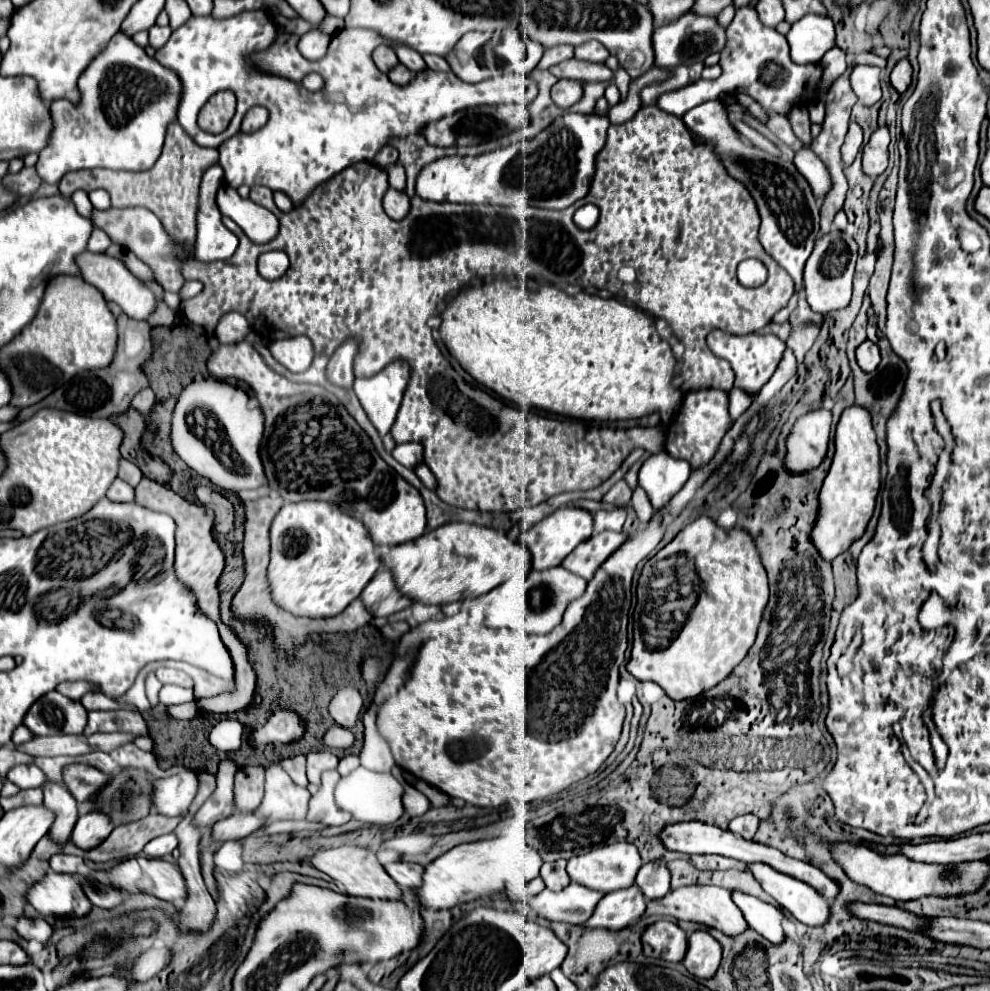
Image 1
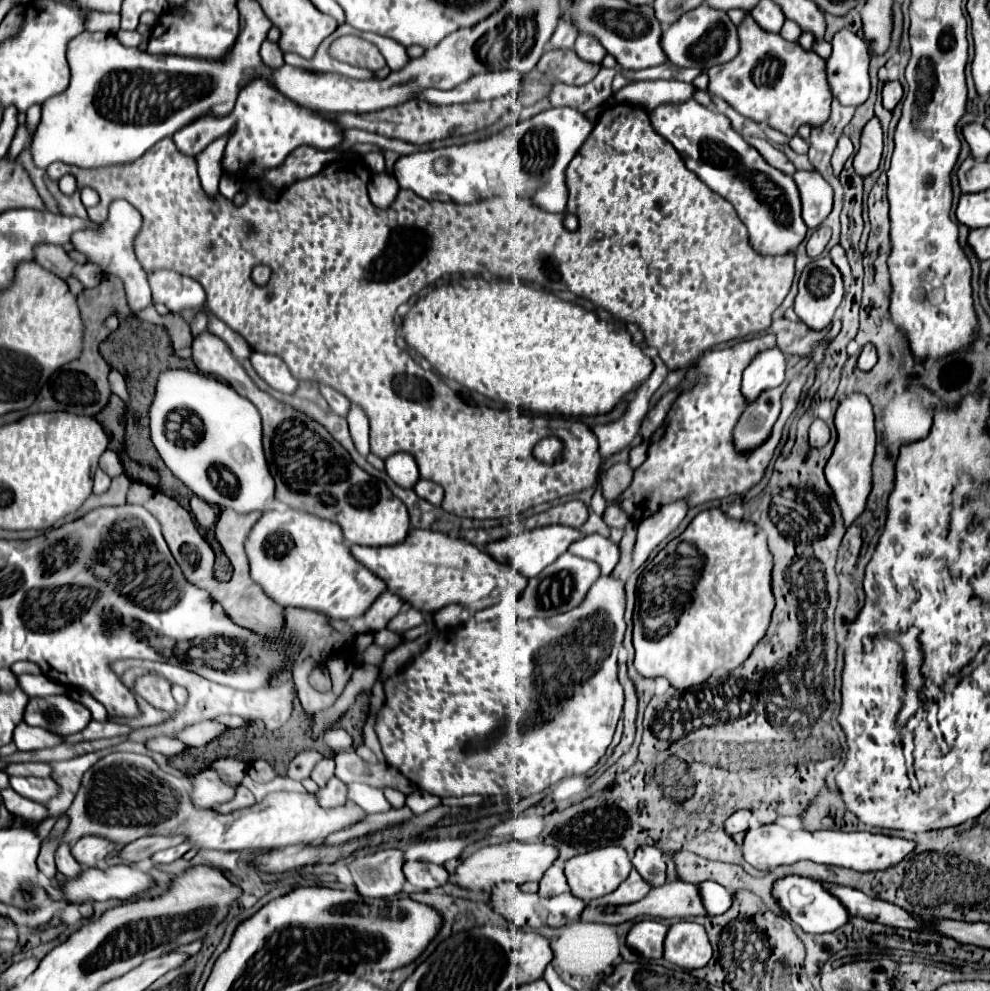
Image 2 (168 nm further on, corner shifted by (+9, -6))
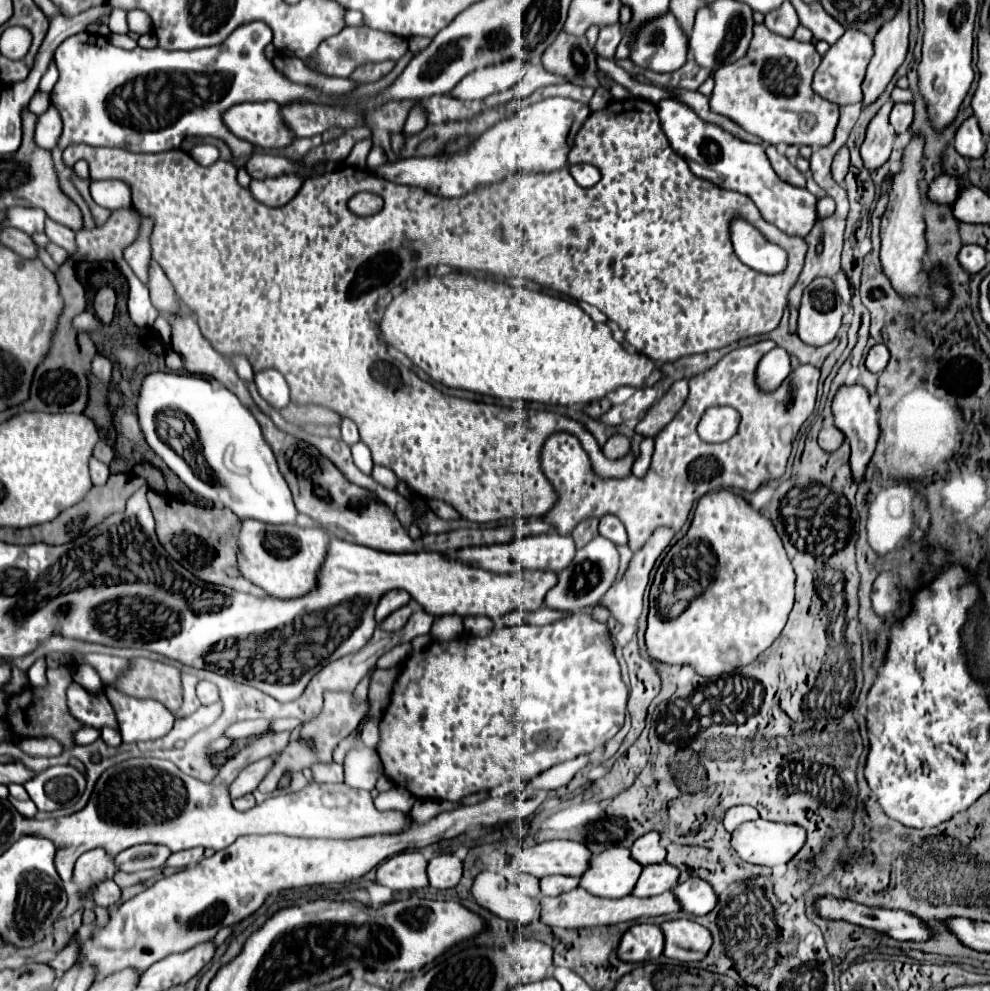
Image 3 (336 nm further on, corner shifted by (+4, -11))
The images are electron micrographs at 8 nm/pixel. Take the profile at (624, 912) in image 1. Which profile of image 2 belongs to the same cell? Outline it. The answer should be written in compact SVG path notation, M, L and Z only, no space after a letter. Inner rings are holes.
M633 869L631 875L619 885L619 889L615 889L615 891L609 893L607 897L599 897L599 899L595 899L595 901L589 901L587 905L591 905L591 907L631 905L631 903L637 903L639 899L643 899L643 897L649 893L649 889L651 889L651 887L649 887L649 885L639 877L639 873Z

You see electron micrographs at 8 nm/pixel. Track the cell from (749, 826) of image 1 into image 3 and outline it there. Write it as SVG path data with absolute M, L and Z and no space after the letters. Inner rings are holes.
M732 806L726 814L724 814L724 828L730 832L730 830L736 830L736 826L740 822L748 822L748 820L758 820L758 812L754 806Z

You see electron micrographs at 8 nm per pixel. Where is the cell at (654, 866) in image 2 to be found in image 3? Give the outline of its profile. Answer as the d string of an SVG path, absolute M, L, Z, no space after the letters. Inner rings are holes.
M656 830L642 834L630 848L632 858L636 858L640 864L650 862L664 862L666 860L666 848L660 844L660 834Z

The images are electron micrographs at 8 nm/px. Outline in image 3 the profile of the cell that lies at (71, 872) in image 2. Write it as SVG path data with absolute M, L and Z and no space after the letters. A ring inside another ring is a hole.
M104 880L94 888L92 898L96 900L96 906L108 908L120 900L120 894L122 894L122 890L114 880Z

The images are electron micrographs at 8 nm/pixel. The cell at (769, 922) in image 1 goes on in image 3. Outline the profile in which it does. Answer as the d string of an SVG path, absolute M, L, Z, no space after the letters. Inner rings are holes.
M690 878L672 888L672 894L684 912L704 916L716 906L716 894L712 886L700 878Z

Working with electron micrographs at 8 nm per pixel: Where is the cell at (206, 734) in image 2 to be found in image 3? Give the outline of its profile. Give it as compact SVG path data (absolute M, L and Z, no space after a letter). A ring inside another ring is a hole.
M248 720L248 722L238 722L238 724L232 724L228 730L226 730L226 736L238 740L238 738L252 738L252 736L260 736L264 732L270 732L270 720Z

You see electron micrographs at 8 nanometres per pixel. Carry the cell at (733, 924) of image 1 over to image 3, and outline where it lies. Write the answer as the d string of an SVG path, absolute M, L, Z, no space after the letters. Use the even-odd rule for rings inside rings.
M576 886L574 890L558 894L558 896L538 898L538 922L544 922L548 926L560 926L560 928L610 926L610 924L620 924L620 922L628 922L628 920L638 920L642 916L662 916L662 914L670 914L670 912L678 912L678 910L680 910L680 906L676 906L676 898L672 898L672 892L664 892L660 896L650 896L650 898L624 896L620 900L608 900L608 898L592 896L584 888Z

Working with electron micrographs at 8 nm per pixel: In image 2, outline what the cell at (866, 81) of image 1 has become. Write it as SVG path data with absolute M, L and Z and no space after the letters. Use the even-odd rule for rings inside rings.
M841 29L835 33L833 53L827 59L827 81L833 97L841 105L861 105L869 97L869 53L867 45L855 33Z

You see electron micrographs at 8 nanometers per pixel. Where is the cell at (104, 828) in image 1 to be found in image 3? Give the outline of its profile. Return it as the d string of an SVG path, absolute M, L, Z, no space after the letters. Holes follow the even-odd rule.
M88 850L78 858L72 880L80 886L82 894L90 894L98 882L112 878L114 872L116 866L112 866L112 856L104 854L104 850Z

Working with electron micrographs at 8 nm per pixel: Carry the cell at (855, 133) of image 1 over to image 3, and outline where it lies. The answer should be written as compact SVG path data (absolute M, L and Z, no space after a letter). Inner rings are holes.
M842 146L838 150L838 154L834 156L834 162L832 162L832 176L838 184L842 184L846 172L848 172L848 166L850 166L850 154L848 154L848 148Z

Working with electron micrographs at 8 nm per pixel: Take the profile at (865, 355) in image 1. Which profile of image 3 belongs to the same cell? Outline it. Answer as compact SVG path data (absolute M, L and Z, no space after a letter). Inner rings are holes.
M876 344L876 346L870 348L870 352L866 356L866 368L870 372L882 372L886 368L888 360L890 360L888 348L884 344Z

